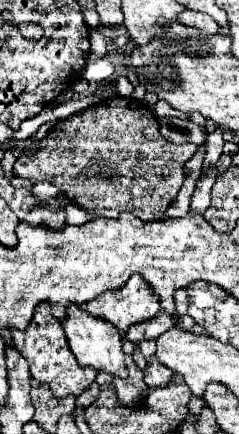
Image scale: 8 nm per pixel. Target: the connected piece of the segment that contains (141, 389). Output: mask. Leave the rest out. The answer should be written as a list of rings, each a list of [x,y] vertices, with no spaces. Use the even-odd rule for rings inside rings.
[[[125,354],[125,366],[127,366],[127,378],[113,378],[113,386],[117,388],[119,402],[127,406],[139,406],[147,394],[147,384],[143,382],[143,370],[133,362],[131,354]]]

